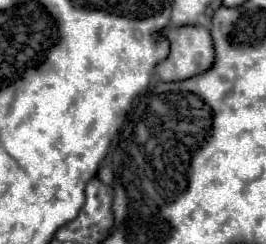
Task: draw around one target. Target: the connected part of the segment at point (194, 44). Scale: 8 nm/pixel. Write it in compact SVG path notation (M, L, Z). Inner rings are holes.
M167 26L163 36L169 40L171 52L167 60L155 66L155 74L165 82L177 82L201 74L213 64L213 42L203 26Z

